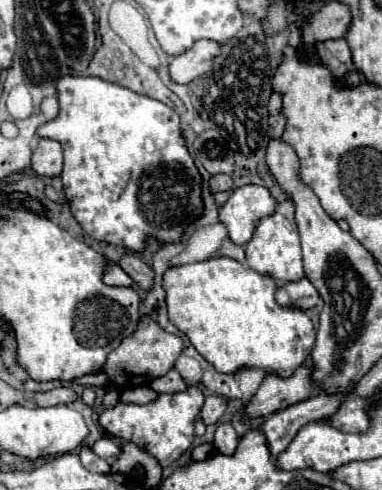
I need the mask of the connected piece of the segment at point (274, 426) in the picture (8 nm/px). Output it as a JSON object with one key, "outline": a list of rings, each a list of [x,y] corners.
{"outline":[[[320,392],[304,402],[288,406],[286,410],[270,414],[262,424],[262,432],[266,436],[266,444],[270,448],[272,458],[276,458],[280,452],[288,448],[288,444],[294,440],[294,436],[304,424],[322,420],[334,414],[340,406],[340,400],[342,400],[340,394],[328,396]]]}

